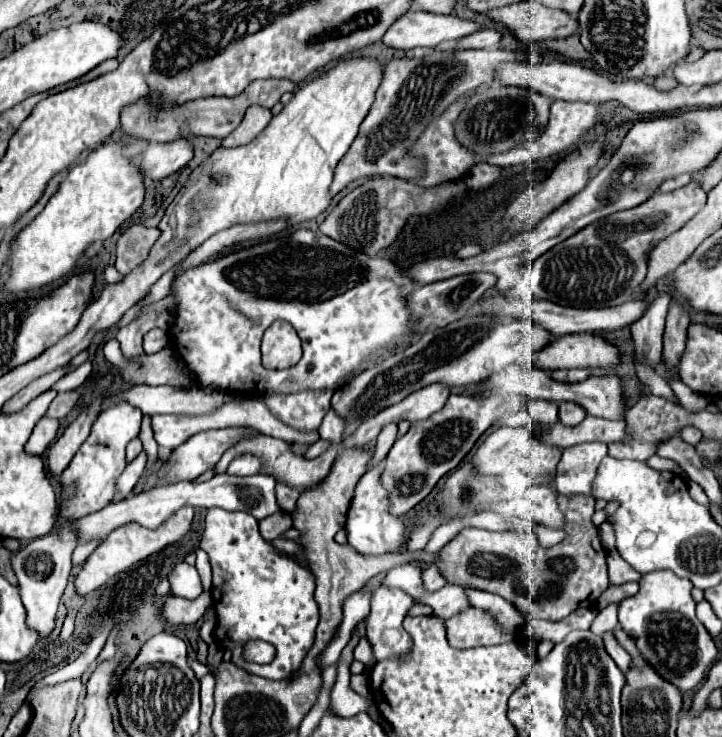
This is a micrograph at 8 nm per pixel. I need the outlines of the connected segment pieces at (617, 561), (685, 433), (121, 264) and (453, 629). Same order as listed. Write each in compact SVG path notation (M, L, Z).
M618 551L608 553L608 577L610 585L622 585L628 581L640 581L640 573L628 567L628 563L618 555Z
M682 427L680 429L680 439L694 445L694 443L698 443L702 439L702 433L696 427Z
M144 225L128 227L116 243L116 263L114 265L118 273L124 275L132 271L134 267L138 267L138 263L146 259L156 239L158 239L158 229L148 229Z
M468 607L466 611L460 611L458 615L450 617L446 621L446 629L448 641L456 649L500 645L514 639L512 633L502 631L502 627L494 621L494 615L478 607Z

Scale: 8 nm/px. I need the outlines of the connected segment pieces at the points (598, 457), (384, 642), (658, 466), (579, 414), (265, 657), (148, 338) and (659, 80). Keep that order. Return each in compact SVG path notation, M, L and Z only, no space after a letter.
M580 443L568 447L558 463L556 487L562 495L588 495L592 497L592 485L598 473L598 465L608 455L606 443Z
M380 587L374 593L372 611L370 611L368 623L366 623L366 637L372 645L374 659L366 665L366 671L370 671L376 663L380 663L384 659L404 659L412 651L412 637L402 627L402 621L406 619L412 605L414 605L414 599L410 599L410 595L406 595L404 591L394 591L394 589L388 589L388 587Z
M652 455L652 457L648 459L648 465L650 465L650 467L654 467L656 471L674 471L674 473L678 473L678 475L682 475L682 473L684 473L684 471L682 471L682 467L680 467L676 461L662 459L662 457L658 457L658 455Z
M562 401L558 407L560 407L560 423L562 425L578 425L586 417L586 411L582 411L582 407L576 403Z
M248 643L246 659L254 663L268 663L270 659L274 659L274 647L270 647L268 643Z
M152 329L143 337L143 349L146 353L156 353L168 345L168 335L162 329Z
M662 75L662 77L656 77L652 85L654 85L658 91L670 91L670 89L674 89L674 87L678 85L678 81L676 81L674 77L670 77L670 75Z

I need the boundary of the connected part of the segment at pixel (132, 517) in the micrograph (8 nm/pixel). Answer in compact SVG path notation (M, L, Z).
M226 473L214 475L210 481L204 483L176 483L176 485L156 485L152 489L142 491L138 497L128 497L122 501L114 501L110 503L110 507L104 507L102 511L82 517L76 521L78 531L80 531L80 539L82 541L90 541L96 537L106 537L108 533L112 533L112 529L136 521L142 527L148 529L156 529L160 527L164 521L168 521L180 507L222 507L226 511L248 511L250 515L254 515L258 521L266 519L268 515L280 511L280 507L276 505L276 495L274 495L274 477L270 475L252 475L252 477L232 477Z

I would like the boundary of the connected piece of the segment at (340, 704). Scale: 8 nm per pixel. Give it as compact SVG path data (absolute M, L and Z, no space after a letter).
M350 639L350 643L344 647L340 659L338 659L338 665L340 665L340 671L338 671L338 683L334 683L334 691L332 691L332 701L330 701L330 707L334 707L334 713L336 715L342 715L342 717L350 717L350 715L356 715L360 711L366 711L368 709L368 699L360 697L358 693L354 693L350 689L350 663L352 663L352 649L356 647L358 639Z

